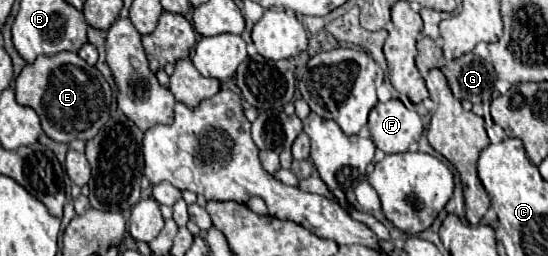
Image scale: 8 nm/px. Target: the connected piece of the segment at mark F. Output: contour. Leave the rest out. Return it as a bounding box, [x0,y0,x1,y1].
[369,100,423,154]

